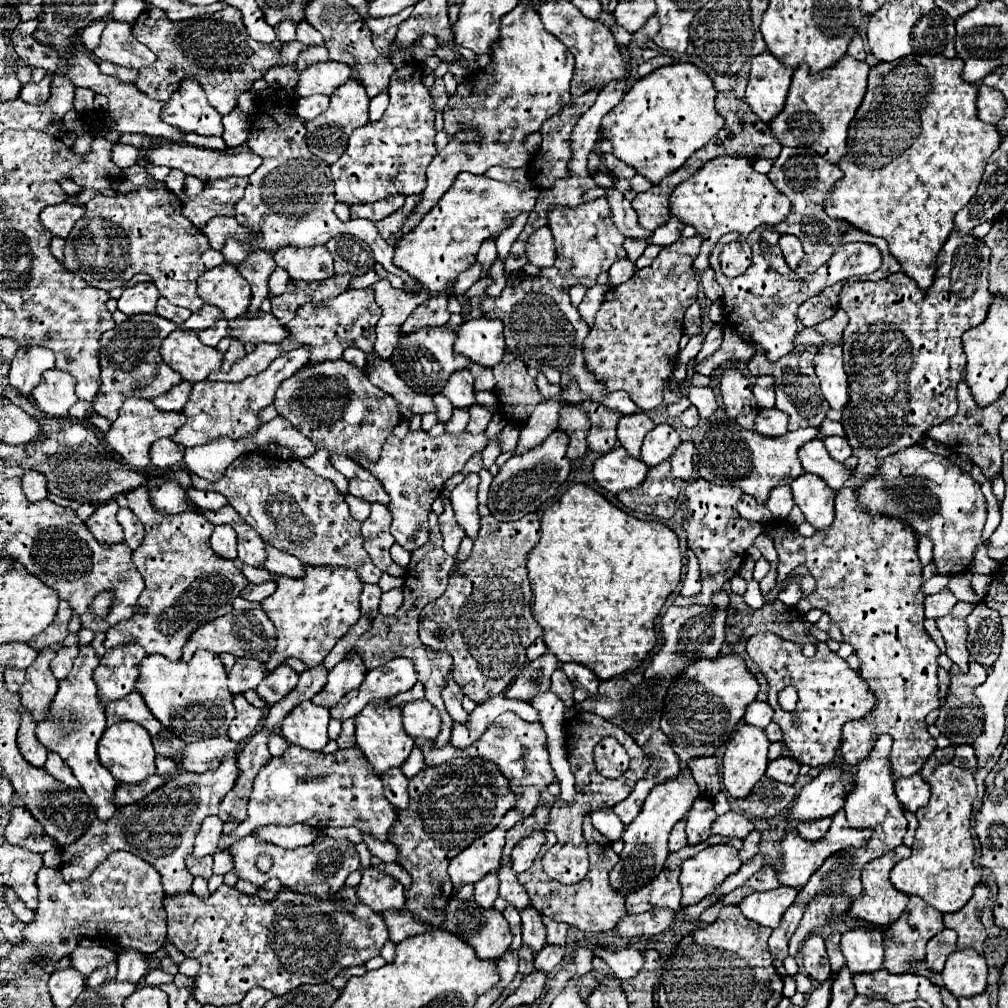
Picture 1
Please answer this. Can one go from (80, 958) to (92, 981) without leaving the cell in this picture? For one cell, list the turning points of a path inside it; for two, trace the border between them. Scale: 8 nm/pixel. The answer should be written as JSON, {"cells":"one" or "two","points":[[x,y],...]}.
{"cells":"two","points":[[87,978],[101,966],[108,965],[109,962],[116,962]]}

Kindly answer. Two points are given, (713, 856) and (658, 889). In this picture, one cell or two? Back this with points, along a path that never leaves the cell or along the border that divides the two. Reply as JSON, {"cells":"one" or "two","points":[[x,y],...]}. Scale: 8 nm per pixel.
{"cells":"two","points":[[683,907],[681,904],[682,888],[679,882],[682,863],[686,859],[695,857],[700,851],[704,851],[708,847],[731,844]]}

